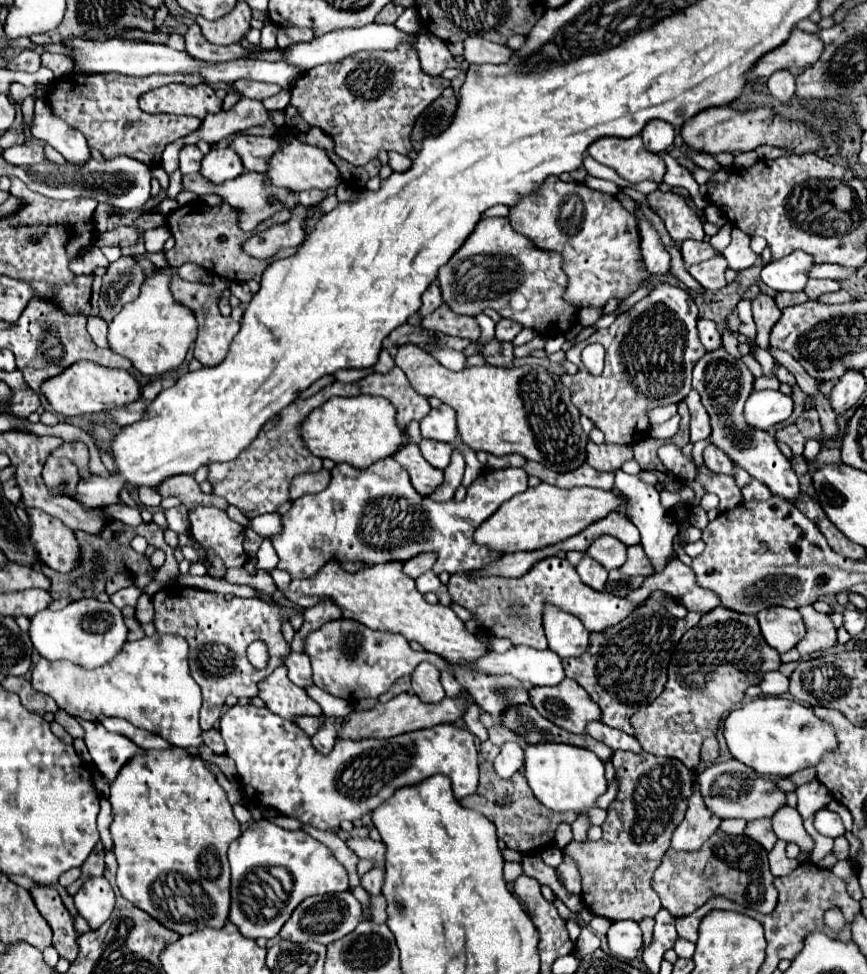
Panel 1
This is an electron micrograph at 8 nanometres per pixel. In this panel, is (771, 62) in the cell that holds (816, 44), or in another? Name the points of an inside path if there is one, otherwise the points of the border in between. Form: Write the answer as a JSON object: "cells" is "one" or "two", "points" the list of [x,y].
{"cells":"one","points":[[775,60]]}

